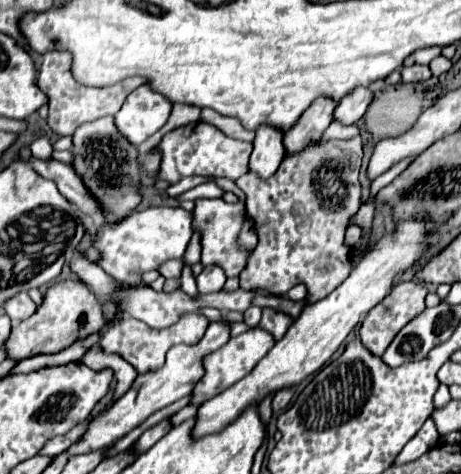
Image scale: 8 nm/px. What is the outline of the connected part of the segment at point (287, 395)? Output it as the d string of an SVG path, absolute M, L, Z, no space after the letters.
M284 389L284 391L278 391L272 401L273 412L278 412L287 408L293 398L293 395L294 389Z

